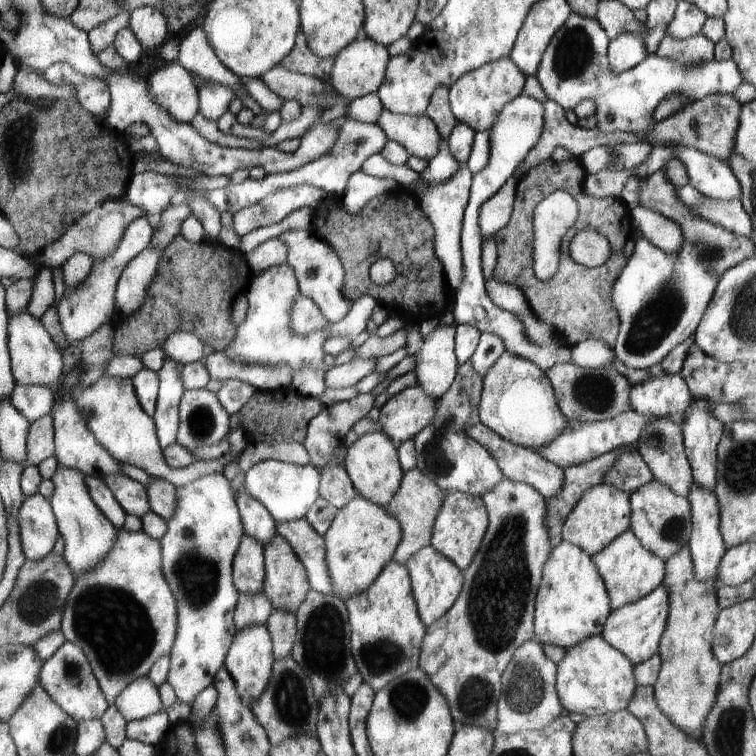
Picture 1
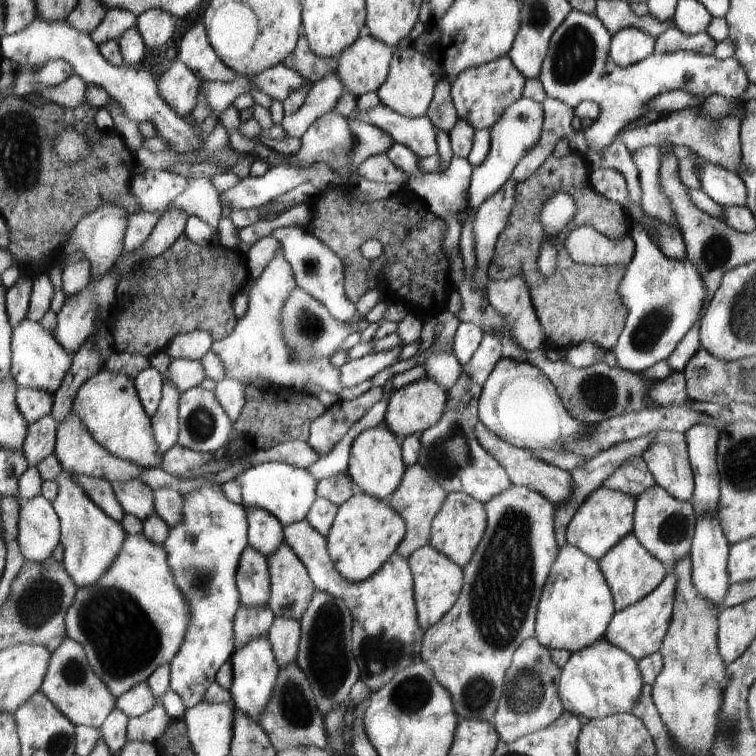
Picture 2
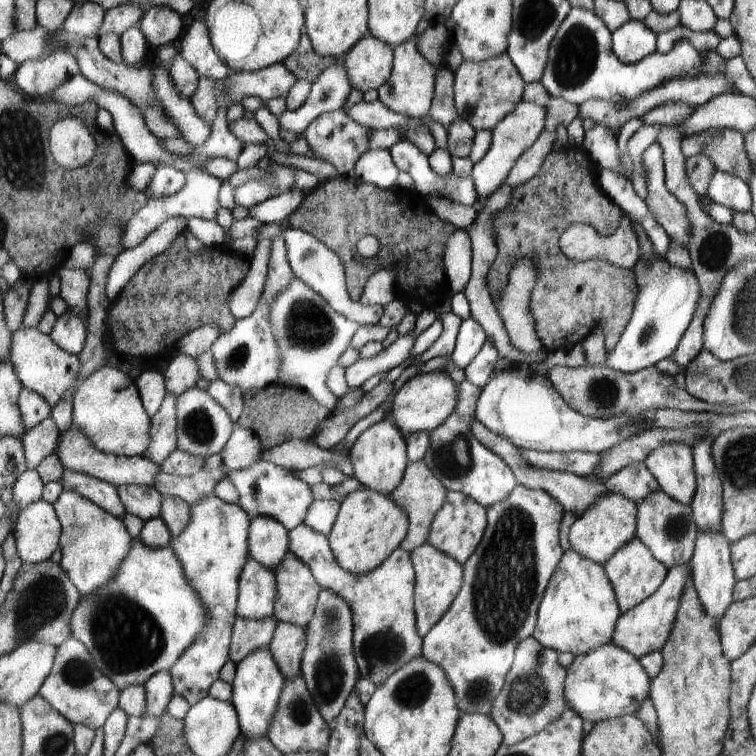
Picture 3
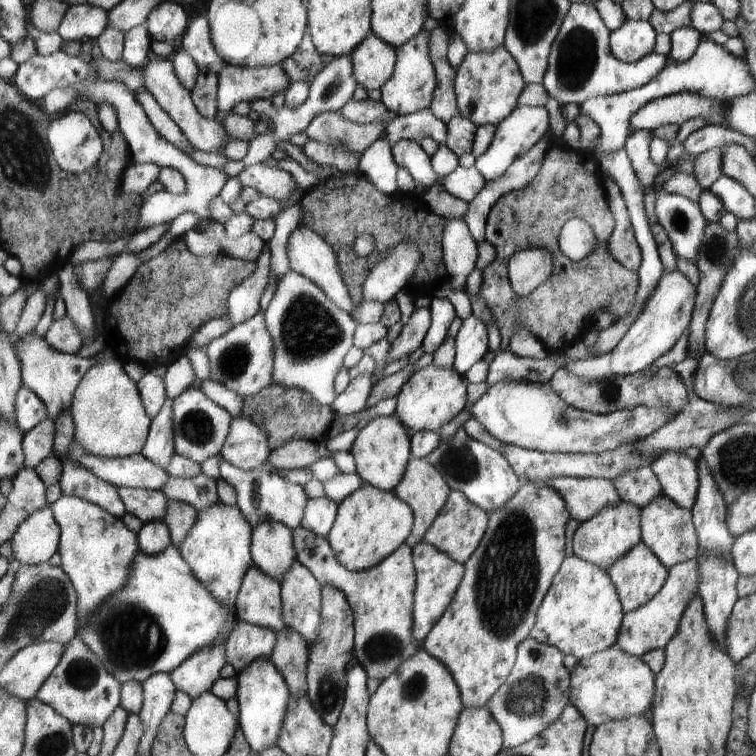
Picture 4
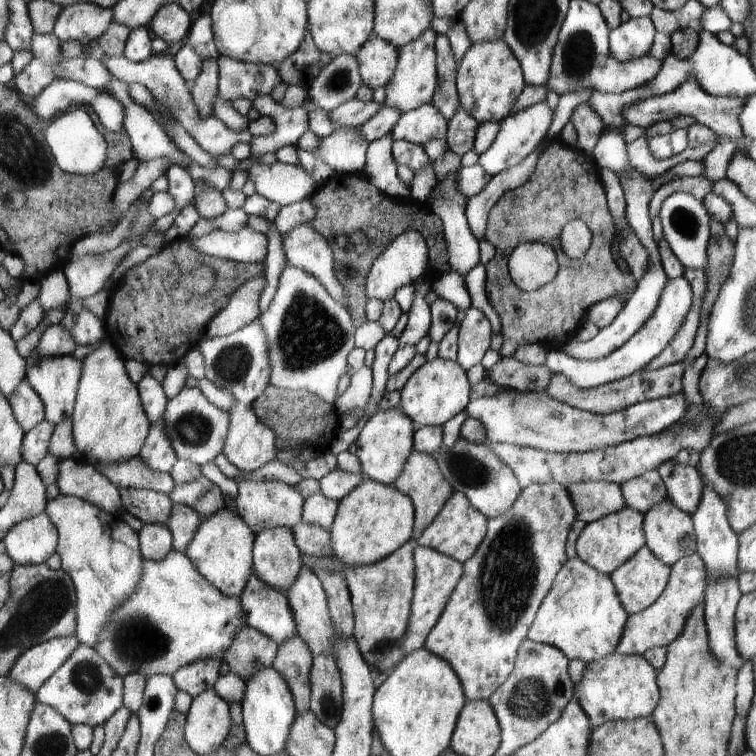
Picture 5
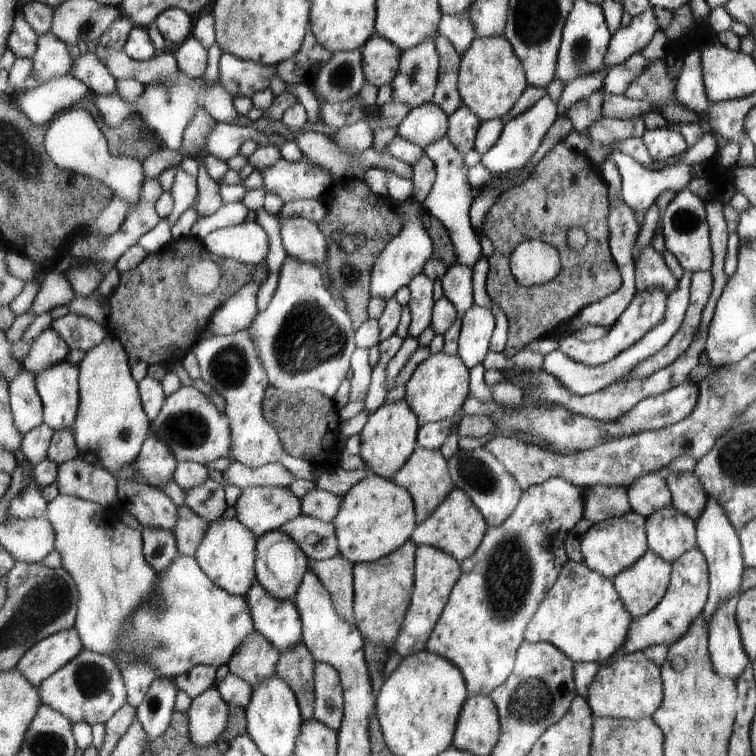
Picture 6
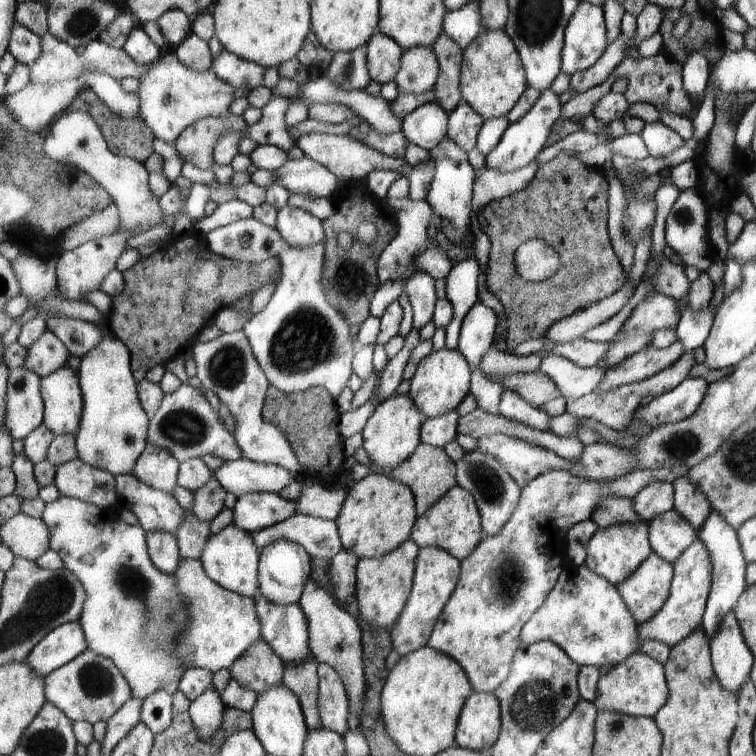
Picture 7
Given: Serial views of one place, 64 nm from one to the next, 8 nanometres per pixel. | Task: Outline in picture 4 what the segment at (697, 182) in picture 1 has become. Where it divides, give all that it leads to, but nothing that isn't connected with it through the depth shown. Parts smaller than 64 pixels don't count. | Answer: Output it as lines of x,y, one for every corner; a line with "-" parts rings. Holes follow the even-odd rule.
723,174
709,186
708,191
713,194
724,210
733,214
736,220
749,220
754,218
755,210
753,210
754,198
751,194
733,178

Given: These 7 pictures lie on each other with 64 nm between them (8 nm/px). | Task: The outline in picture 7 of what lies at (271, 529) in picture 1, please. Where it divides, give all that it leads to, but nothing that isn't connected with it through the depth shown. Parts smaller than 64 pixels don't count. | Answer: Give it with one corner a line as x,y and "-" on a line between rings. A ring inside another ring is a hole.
279,538
275,542
269,542
260,550
259,582
262,594
269,602
275,602
279,606
297,604
303,596
305,586
313,572
312,555
305,550
301,543
287,538

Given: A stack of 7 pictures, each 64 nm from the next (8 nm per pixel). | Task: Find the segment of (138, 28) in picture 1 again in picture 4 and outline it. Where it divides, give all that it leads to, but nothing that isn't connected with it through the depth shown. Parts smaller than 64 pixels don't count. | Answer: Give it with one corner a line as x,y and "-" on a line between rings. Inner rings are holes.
163,1
146,21
153,42
179,42
187,32
189,16
180,4

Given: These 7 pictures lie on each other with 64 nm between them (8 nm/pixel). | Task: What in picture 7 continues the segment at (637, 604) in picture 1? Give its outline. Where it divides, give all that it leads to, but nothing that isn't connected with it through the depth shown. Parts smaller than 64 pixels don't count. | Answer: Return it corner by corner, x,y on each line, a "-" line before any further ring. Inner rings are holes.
695,537
691,546
672,563
672,569
673,576
669,586
669,594
667,594
663,606
657,610
657,614
653,614
652,619
649,618
636,626
638,630
637,644
641,644
645,640
655,640
655,642
672,647
687,638
687,634
697,630
701,624
710,588
711,560
709,560
705,546
701,546
699,538

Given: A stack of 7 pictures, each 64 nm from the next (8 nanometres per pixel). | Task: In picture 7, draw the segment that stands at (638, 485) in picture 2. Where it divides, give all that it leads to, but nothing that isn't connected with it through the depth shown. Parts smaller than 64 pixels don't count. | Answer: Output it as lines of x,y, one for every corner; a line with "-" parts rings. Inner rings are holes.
657,480
647,484
631,498
631,504
644,521
649,521
657,514
669,512
673,508
671,483

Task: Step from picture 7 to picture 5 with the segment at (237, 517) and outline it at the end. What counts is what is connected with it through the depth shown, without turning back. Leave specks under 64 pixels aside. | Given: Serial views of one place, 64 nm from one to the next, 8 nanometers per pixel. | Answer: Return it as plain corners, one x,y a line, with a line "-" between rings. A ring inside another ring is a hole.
224,454
214,460
214,464
227,478
231,478
238,486
235,498
236,510
241,518
252,527
256,534
273,526
295,528
303,520
305,498
298,487
277,482
277,480
243,480
241,470

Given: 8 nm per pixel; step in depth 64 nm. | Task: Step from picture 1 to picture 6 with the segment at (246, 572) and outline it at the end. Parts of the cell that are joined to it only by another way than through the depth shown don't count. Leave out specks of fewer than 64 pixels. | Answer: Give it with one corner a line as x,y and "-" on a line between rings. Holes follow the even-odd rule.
258,579
246,597
256,630
271,641
281,654
303,642
304,626
294,601
269,594

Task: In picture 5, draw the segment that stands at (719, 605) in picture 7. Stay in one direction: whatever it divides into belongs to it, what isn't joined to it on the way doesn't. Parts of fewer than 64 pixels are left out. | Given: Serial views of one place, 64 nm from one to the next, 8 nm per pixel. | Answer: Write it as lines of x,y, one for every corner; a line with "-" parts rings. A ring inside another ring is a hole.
702,482
701,498
697,508
691,514
692,527
695,532
696,553
703,561
707,574
713,578
737,576
737,540
738,535
729,528
726,519
725,506
721,498
711,490
712,486

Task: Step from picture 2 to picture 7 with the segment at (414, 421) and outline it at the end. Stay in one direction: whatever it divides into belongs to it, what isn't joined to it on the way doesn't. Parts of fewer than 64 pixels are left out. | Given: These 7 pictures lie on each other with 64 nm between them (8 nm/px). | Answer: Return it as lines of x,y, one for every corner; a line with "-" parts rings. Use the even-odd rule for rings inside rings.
447,348
433,351
419,364
417,372
410,380
409,398
416,402
417,408
424,414
424,420
445,416
458,410
465,398
471,393
473,367
465,360
459,349

